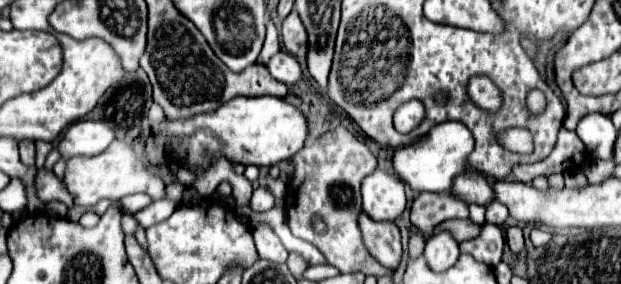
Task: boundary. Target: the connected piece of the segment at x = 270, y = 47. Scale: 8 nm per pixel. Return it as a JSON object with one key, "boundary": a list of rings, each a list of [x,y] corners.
{"boundary":[[[269,19],[269,21],[267,21],[267,39],[265,39],[265,45],[263,45],[263,49],[261,49],[259,63],[267,65],[269,59],[271,59],[279,49],[281,49],[281,47],[279,47],[279,35],[277,35],[277,29],[275,29],[273,21]]]}

